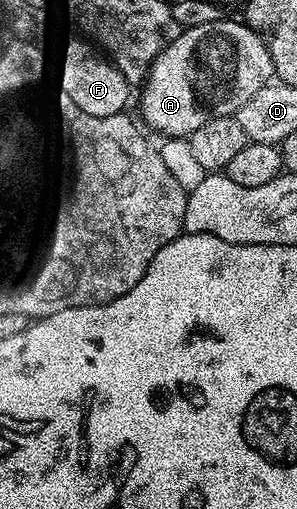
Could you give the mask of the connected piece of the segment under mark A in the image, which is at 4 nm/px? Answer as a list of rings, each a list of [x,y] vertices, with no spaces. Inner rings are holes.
[[[222,17],[210,25],[183,28],[179,37],[149,67],[148,78],[142,84],[144,96],[140,99],[140,107],[144,110],[145,121],[154,130],[161,131],[162,136],[187,137],[214,117],[235,115],[258,89],[273,82],[272,57],[264,38],[253,27],[236,19]]]

